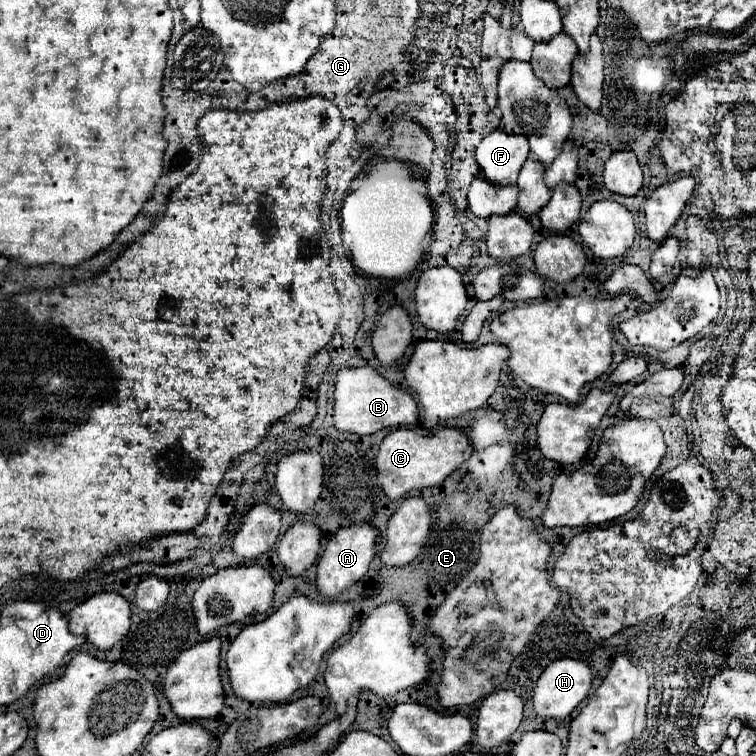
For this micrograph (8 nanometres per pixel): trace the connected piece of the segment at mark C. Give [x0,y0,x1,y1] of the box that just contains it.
[376,428,470,500]

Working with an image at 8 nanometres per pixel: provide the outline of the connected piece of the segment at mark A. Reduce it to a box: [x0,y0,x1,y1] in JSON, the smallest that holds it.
[318,524,378,600]

